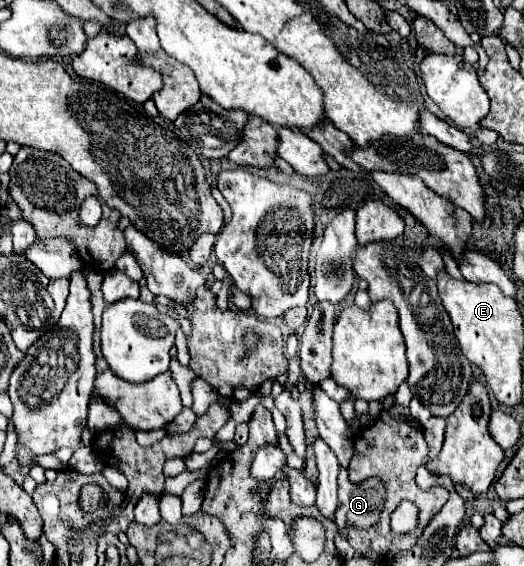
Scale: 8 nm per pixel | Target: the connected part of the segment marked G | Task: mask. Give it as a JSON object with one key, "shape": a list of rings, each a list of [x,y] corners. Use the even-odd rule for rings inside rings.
{"shape":[[[340,470],[338,474],[338,508],[336,508],[336,524],[338,528],[356,526],[370,528],[380,520],[384,510],[384,482],[380,476],[372,476],[360,484],[352,484],[348,478],[348,470]]]}

